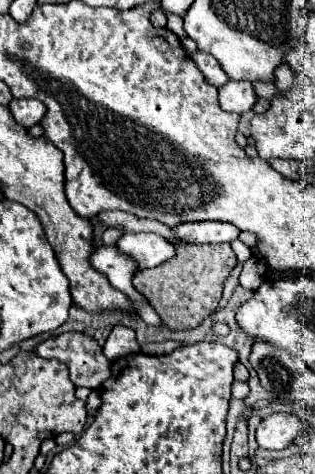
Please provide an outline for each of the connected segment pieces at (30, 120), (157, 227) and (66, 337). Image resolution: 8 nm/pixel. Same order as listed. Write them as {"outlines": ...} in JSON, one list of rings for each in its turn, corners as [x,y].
{"outlines":[[[[12,99],[10,111],[22,127],[32,127],[32,125],[40,123],[46,107],[38,99]]],[[[102,211],[98,217],[106,227],[122,227],[126,231],[152,231],[152,233],[158,233],[160,237],[164,237],[166,241],[170,241],[172,245],[188,243],[188,241],[178,239],[178,235],[174,235],[172,227],[168,227],[160,221],[154,221],[154,219],[140,219],[132,213],[124,213],[124,211]]],[[[62,333],[56,339],[46,339],[36,347],[36,353],[44,359],[60,359],[68,365],[70,379],[76,387],[88,387],[96,389],[100,387],[108,377],[110,377],[110,361],[102,353],[102,347],[88,335],[84,333]]]]}

